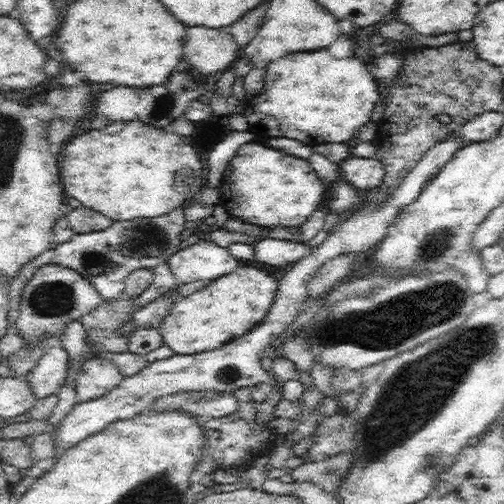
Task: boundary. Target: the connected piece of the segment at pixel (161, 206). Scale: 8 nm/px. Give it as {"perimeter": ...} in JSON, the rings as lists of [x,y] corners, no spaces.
{"perimeter":[[[114,120],[106,128],[90,128],[66,142],[62,150],[60,180],[68,198],[74,198],[86,208],[117,221],[138,216],[152,218],[181,207],[186,199],[203,190],[203,172],[204,165],[196,151],[182,140],[180,134],[167,132],[164,127],[150,126],[144,120]]]}

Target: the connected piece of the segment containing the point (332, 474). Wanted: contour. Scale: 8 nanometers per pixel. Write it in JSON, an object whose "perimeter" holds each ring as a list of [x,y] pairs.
{"perimeter":[[[350,450],[321,461],[309,461],[298,465],[292,472],[294,479],[308,479],[322,483],[324,489],[334,491],[350,464]]]}

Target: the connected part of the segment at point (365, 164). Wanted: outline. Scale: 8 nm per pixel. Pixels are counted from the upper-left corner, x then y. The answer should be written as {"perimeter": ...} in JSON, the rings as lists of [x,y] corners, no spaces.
{"perimeter":[[[350,155],[340,161],[338,170],[339,178],[356,189],[369,189],[376,186],[383,175],[382,165],[374,157]]]}

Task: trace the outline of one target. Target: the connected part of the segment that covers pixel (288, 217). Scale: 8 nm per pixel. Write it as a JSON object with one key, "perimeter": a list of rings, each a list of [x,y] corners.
{"perimeter":[[[262,140],[240,143],[223,170],[219,184],[221,206],[230,217],[244,223],[269,227],[276,224],[302,224],[320,199],[327,200],[329,186],[320,184],[306,160],[270,148]]]}

